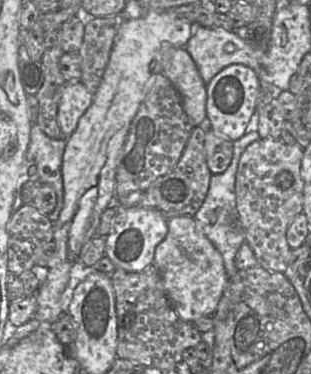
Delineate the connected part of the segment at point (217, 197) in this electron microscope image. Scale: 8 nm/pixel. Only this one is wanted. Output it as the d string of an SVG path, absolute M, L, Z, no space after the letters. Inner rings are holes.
M253 131L233 142L233 156L229 167L224 173L212 175L207 196L194 216L200 230L220 252L229 279L237 272L236 255L246 241L236 202L235 184L238 165L246 148L259 139L259 132Z

